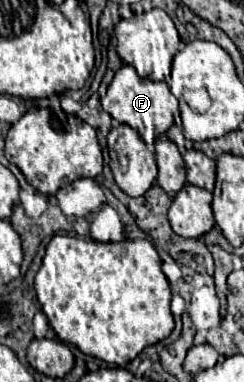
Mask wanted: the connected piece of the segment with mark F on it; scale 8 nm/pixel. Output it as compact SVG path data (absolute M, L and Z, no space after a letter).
M123 65L115 73L107 95L101 99L101 105L115 121L133 127L149 149L153 149L153 143L159 139L159 135L163 135L173 125L173 111L177 111L177 99L169 91L167 83L139 77L131 65Z

